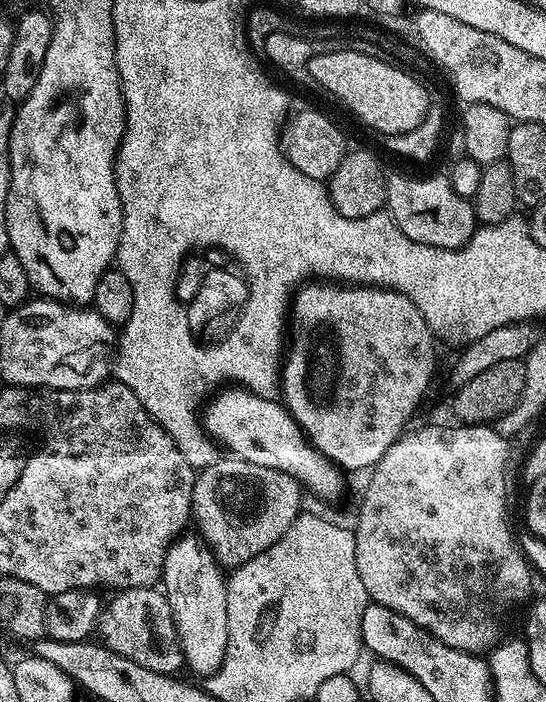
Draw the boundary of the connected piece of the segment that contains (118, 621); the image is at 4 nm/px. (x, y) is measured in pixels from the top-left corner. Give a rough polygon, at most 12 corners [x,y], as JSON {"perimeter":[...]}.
{"perimeter":[[125,588],[98,636],[148,670],[185,667],[170,602]]}

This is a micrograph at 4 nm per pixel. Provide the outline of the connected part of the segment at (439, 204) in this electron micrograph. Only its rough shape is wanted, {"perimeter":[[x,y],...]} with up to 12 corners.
{"perimeter":[[389,175],[386,211],[406,238],[460,248],[478,227],[447,175]]}

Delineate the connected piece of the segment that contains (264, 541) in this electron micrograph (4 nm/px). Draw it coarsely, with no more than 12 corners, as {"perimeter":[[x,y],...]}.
{"perimeter":[[217,458],[194,524],[221,568],[270,550],[302,511],[282,470]]}

